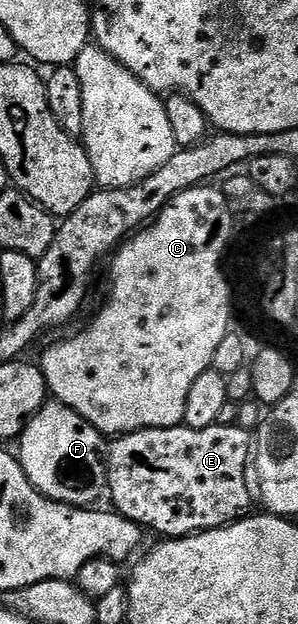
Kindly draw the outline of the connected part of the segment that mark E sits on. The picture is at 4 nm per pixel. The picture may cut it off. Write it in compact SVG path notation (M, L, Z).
M184 423L181 425L177 425L176 427L172 427L171 429L141 429L140 431L136 431L135 433L124 433L113 438L114 441L111 443L109 442L108 448L105 450L106 455L106 488L108 490L108 497L111 497L114 500L113 508L117 510L117 512L121 513L122 516L128 518L129 521L135 521L137 525L142 526L143 530L149 531L150 529L154 533L162 533L158 534L161 535L163 538L166 539L173 539L175 537L191 537L193 533L203 533L204 531L212 531L213 529L222 529L226 525L230 525L233 521L240 521L243 517L247 516L251 512L250 509L250 489L252 493L252 485L246 482L246 467L248 471L248 466L251 464L252 461L252 437L247 430L242 429L236 424L232 425L220 425L216 424L212 427L204 427L203 429L189 429Z

